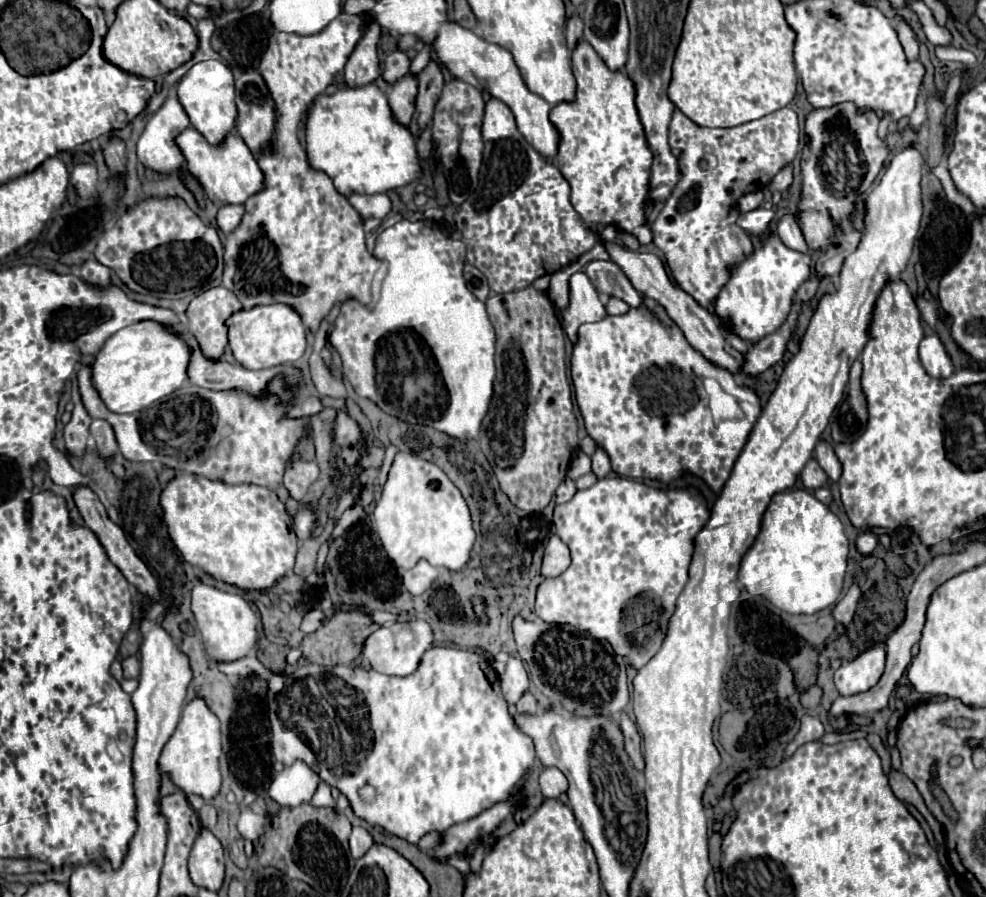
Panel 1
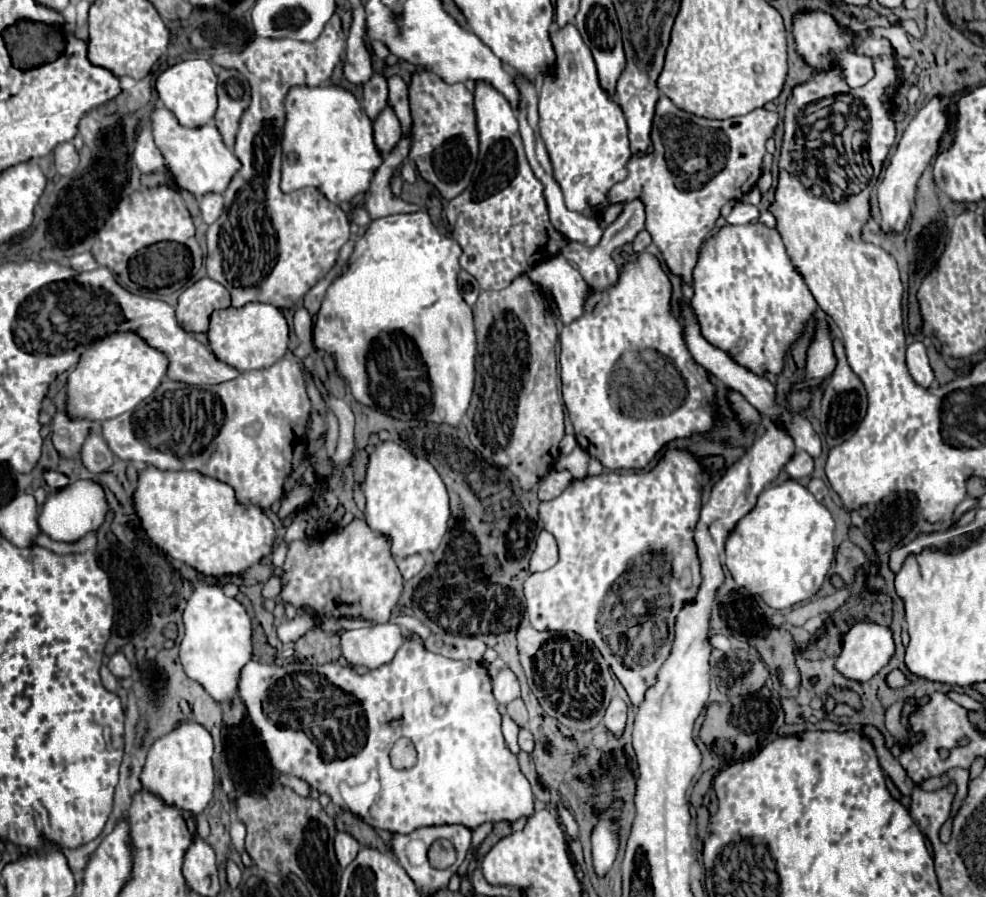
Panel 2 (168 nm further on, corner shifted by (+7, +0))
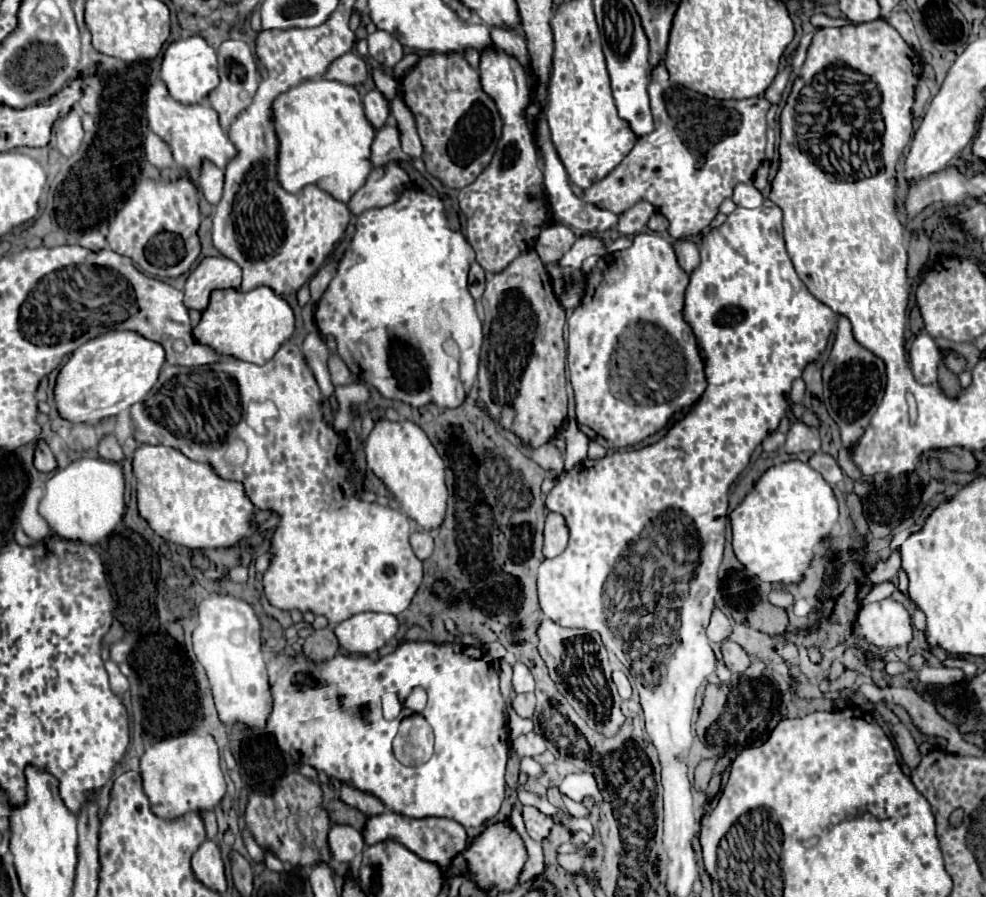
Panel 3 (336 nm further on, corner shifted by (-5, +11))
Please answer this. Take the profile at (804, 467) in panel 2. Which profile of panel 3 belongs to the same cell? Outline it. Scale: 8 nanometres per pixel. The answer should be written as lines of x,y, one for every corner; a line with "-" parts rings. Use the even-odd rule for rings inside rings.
795,422
791,430
787,432
787,442
785,442
785,452
797,454
797,452
819,452
821,450
821,440
819,440
819,430
809,428
807,424

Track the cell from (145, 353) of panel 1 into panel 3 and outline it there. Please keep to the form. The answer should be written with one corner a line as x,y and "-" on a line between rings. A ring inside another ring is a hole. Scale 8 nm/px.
113,330
79,346
57,374
53,388
55,408
63,420
97,424
141,402
157,382
165,350
137,332

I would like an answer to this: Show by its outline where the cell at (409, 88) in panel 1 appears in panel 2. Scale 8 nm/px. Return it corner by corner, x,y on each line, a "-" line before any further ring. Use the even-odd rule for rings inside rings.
387,105
381,111
381,115
375,119
373,127
375,127
375,143
381,149
381,153
387,155
393,149
393,145
401,139
401,123
391,105

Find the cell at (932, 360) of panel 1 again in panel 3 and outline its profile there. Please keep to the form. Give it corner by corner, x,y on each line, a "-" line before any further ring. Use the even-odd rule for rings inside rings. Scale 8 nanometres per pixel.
919,334
909,350
909,364
913,376
919,384
935,384
937,382
937,366
941,362
941,352
935,340
929,334

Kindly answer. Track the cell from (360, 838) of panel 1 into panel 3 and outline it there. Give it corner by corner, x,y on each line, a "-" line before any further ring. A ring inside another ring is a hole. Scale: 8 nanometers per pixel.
333,824
329,830
329,852
337,862
353,862
363,852
363,834
355,828

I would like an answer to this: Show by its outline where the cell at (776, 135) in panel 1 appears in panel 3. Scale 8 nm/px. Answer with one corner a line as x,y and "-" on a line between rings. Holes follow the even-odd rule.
657,64
653,68
653,76
649,78
649,98
651,112
655,118
655,130
647,136
637,138
637,144
621,160
605,180
593,182
583,190
581,200
601,208
611,210
615,214
623,214
639,200
647,200
669,220
669,234
677,236
697,236
705,226
711,224
715,214
719,212
719,204
733,194
733,188
741,182
751,182
755,170
765,158
767,144
767,110
769,102
765,98
745,98
745,100
715,100
703,94
691,92
679,84
669,80
665,64

